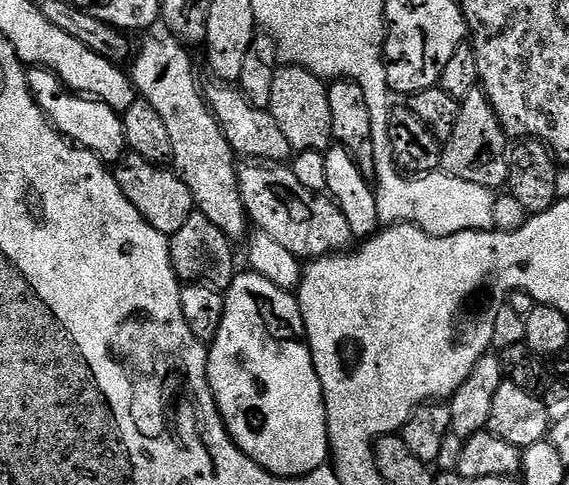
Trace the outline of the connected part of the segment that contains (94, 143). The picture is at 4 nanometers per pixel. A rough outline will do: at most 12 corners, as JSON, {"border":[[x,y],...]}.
{"border":[[29,67],[35,105],[55,130],[106,165],[126,154],[111,105]]}

